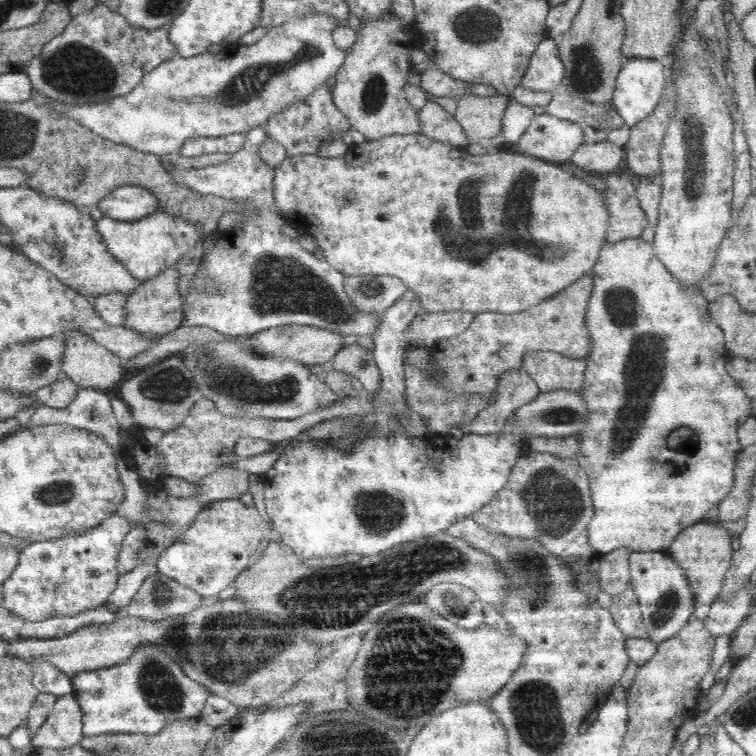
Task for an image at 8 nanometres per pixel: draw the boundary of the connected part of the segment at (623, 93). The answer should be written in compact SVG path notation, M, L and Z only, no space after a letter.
M628 57L621 66L616 79L611 105L619 112L628 127L631 128L644 120L656 108L667 80L662 72L664 72L662 64L651 58Z

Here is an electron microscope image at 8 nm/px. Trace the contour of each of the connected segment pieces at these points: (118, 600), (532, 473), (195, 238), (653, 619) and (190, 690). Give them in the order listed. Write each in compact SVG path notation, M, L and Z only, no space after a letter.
M141 562L137 564L130 572L120 575L114 588L114 592L108 596L108 606L114 612L119 612L121 608L128 608L130 601L142 586L142 583L148 576L154 576L158 573L157 563Z
M523 445L506 486L471 517L494 534L537 540L555 556L592 558L597 556L588 539L592 504L590 481L577 459L536 452Z
M162 208L135 221L119 221L103 216L96 222L96 231L102 236L104 246L136 279L144 281L174 267L178 261L204 239L204 231L196 223L170 215Z
M667 550L632 552L630 554L630 582L638 597L644 628L648 639L659 645L674 638L687 626L694 612L694 595L684 571Z
M140 646L118 666L72 676L73 694L81 706L84 737L98 734L144 733L155 735L168 723L198 718L211 692L191 680L174 657L156 646Z

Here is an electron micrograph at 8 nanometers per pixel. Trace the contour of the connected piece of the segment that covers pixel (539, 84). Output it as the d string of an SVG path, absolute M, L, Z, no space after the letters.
M546 36L533 52L520 86L533 91L560 91L564 78L564 63L558 52L559 38Z

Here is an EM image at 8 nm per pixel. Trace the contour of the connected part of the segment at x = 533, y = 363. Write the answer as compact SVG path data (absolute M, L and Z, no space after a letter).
M526 351L521 368L534 379L541 393L558 389L580 391L584 386L586 362L587 359L552 351Z

